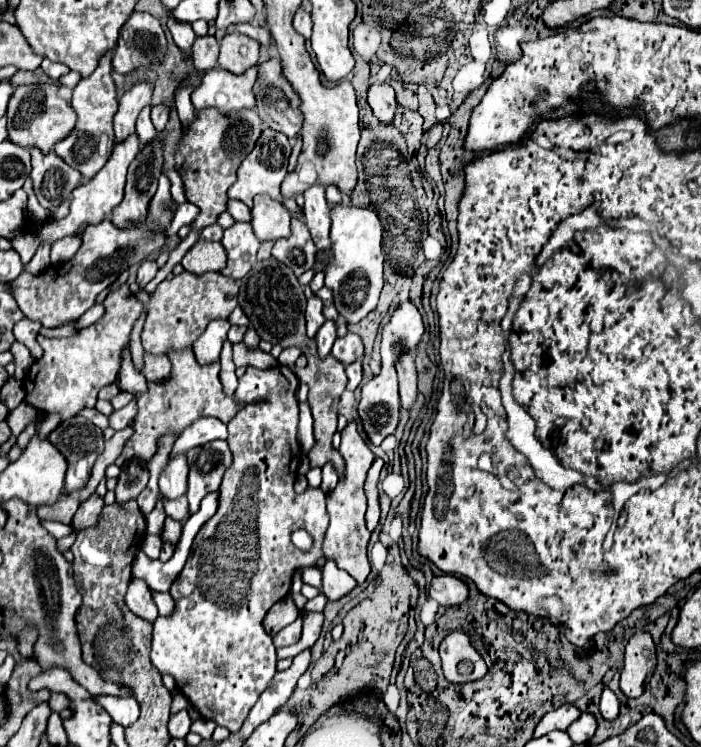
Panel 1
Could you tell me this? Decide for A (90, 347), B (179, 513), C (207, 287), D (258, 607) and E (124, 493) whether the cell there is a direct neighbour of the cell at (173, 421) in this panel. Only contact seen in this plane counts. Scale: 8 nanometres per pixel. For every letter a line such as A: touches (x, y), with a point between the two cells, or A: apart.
A: apart
B: apart
C: touches (178, 349)
D: touches (238, 411)
E: touches (133, 460)

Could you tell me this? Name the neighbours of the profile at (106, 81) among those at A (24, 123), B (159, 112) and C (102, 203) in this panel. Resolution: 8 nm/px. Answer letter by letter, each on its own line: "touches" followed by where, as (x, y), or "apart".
A: touches (74, 125)
B: apart
C: touches (103, 164)

